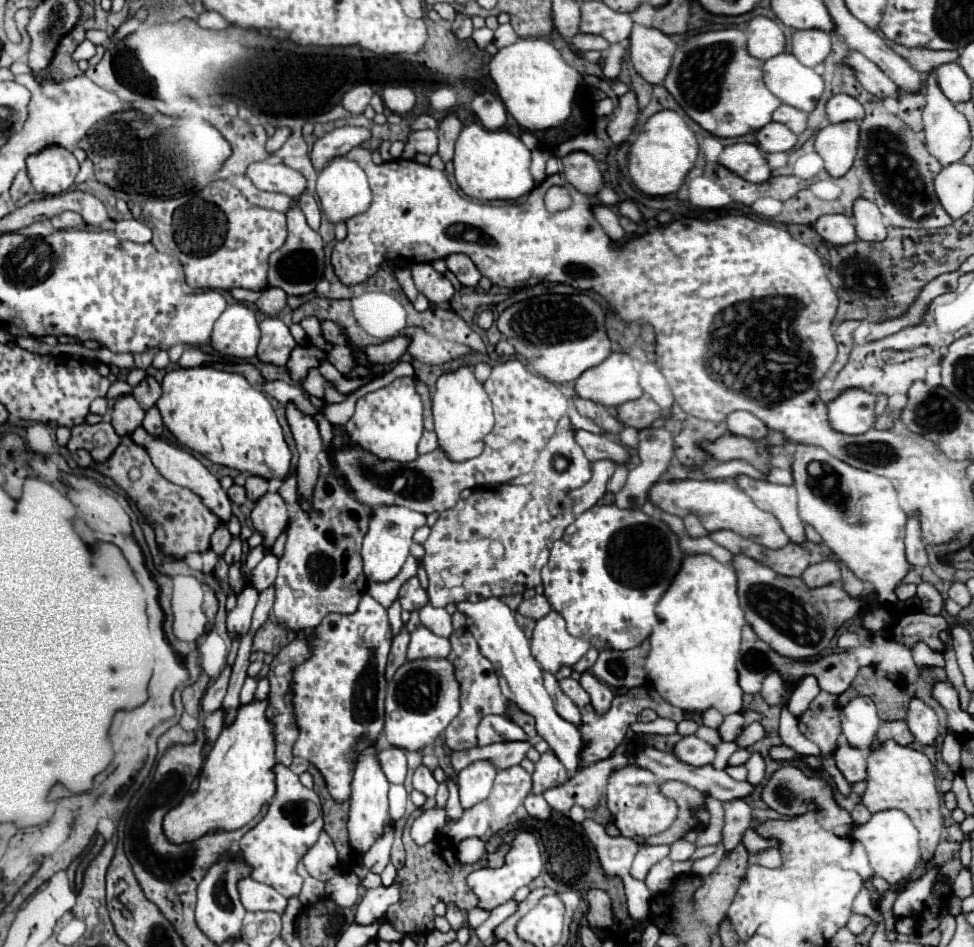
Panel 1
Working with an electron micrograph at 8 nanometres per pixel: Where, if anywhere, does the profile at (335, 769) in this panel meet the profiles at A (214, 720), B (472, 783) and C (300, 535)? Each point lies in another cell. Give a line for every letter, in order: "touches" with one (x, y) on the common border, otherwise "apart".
A: apart
B: apart
C: touches (339, 613)

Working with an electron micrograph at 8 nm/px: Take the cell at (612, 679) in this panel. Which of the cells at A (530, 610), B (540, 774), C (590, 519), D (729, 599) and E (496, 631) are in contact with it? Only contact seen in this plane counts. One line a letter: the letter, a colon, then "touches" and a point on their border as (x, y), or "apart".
A: apart
B: apart
C: touches (625, 649)
D: touches (645, 661)
E: apart

